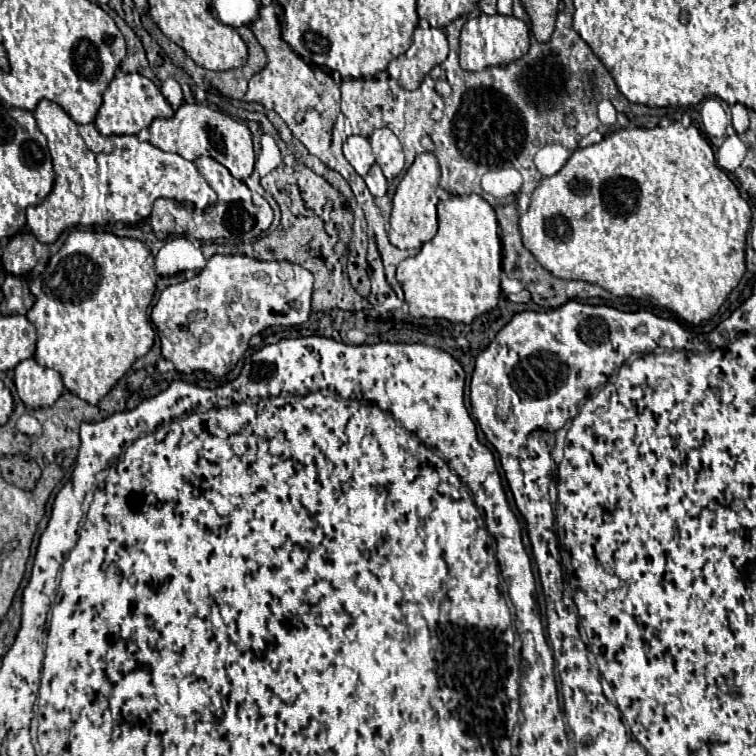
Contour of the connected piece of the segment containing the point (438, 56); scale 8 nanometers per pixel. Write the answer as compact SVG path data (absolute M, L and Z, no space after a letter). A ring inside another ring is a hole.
M425 20L419 22L413 34L413 44L404 54L390 62L389 76L407 90L417 90L429 70L441 64L449 54L449 44L441 28L429 26Z

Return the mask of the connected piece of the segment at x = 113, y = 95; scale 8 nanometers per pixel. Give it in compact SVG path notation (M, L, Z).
M123 74L115 76L113 82L103 92L103 104L95 118L95 128L103 136L111 134L137 134L141 128L147 128L155 118L171 118L173 108L165 102L161 90L141 74Z

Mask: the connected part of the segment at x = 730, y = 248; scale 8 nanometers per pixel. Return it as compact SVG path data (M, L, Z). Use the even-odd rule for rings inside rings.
M673 122L667 128L621 128L613 134L605 136L601 142L591 144L587 148L577 148L567 164L553 176L543 178L539 186L535 188L531 196L529 210L521 216L519 228L523 246L537 258L537 262L549 270L557 278L565 280L585 280L591 284L597 284L605 290L609 290L615 296L633 296L641 300L649 300L650 304L674 313L684 322L690 325L699 325L703 320L711 318L719 306L725 302L729 292L739 284L743 272L745 272L745 236L751 224L751 208L741 198L737 186L731 182L731 178L715 164L713 148L707 138L694 125L685 128L681 122Z

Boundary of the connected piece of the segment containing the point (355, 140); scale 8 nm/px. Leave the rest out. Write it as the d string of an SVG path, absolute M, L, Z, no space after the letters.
M349 136L343 144L343 154L359 176L365 176L369 172L371 164L375 163L374 154L371 152L371 144L363 136Z

